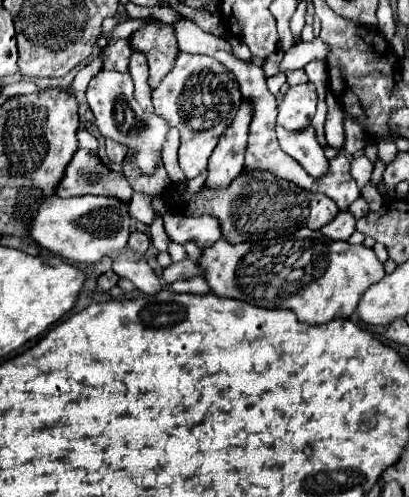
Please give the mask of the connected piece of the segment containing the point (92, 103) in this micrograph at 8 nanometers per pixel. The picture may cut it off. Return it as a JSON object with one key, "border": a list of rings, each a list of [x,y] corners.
{"border":[[[101,70],[87,88],[87,104],[95,116],[95,124],[103,138],[127,146],[133,152],[133,162],[143,176],[153,176],[157,166],[163,164],[163,142],[169,132],[165,118],[157,114],[147,114],[133,96],[133,80],[129,74],[119,74],[113,70]]]}

